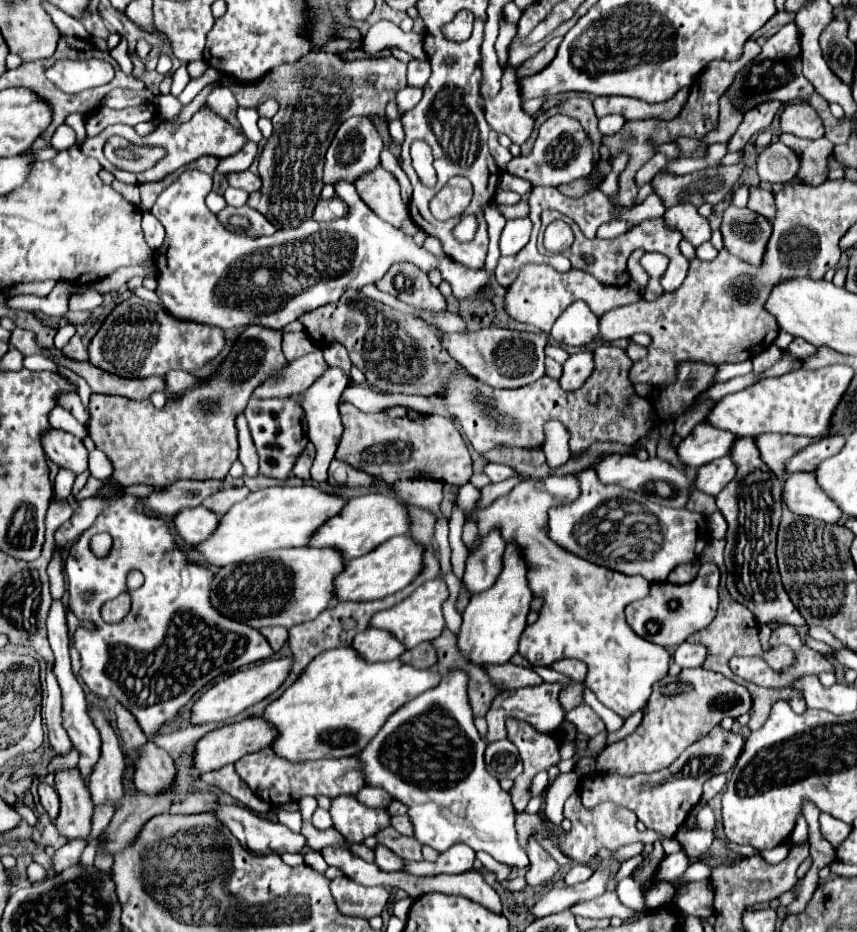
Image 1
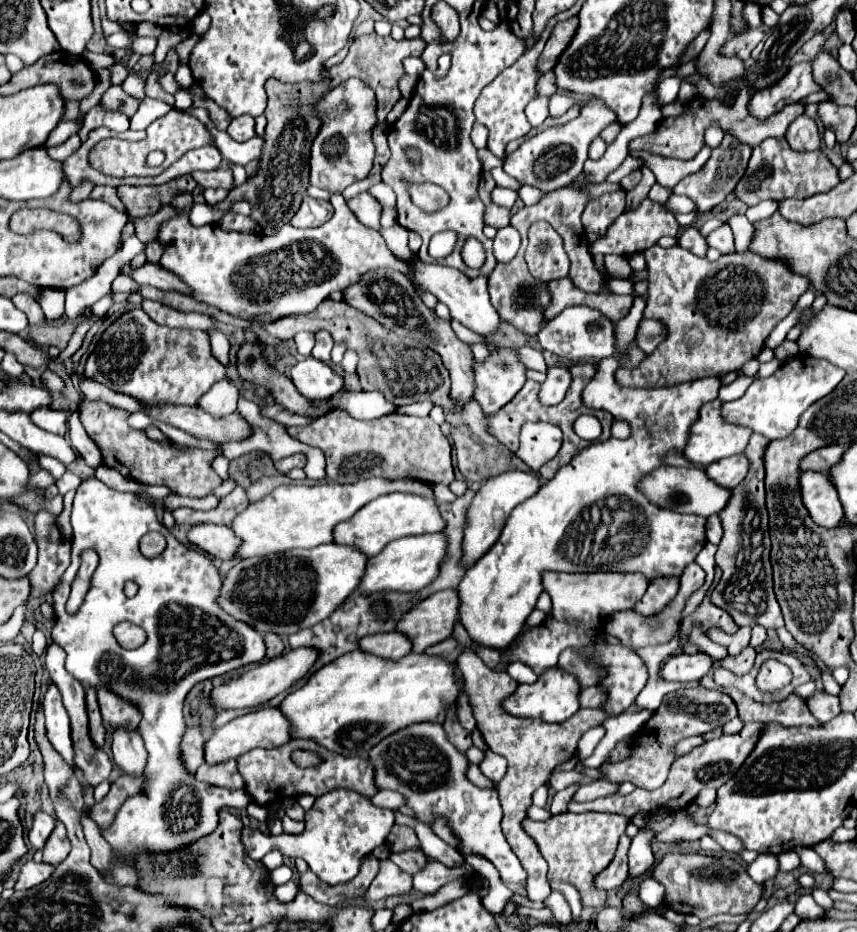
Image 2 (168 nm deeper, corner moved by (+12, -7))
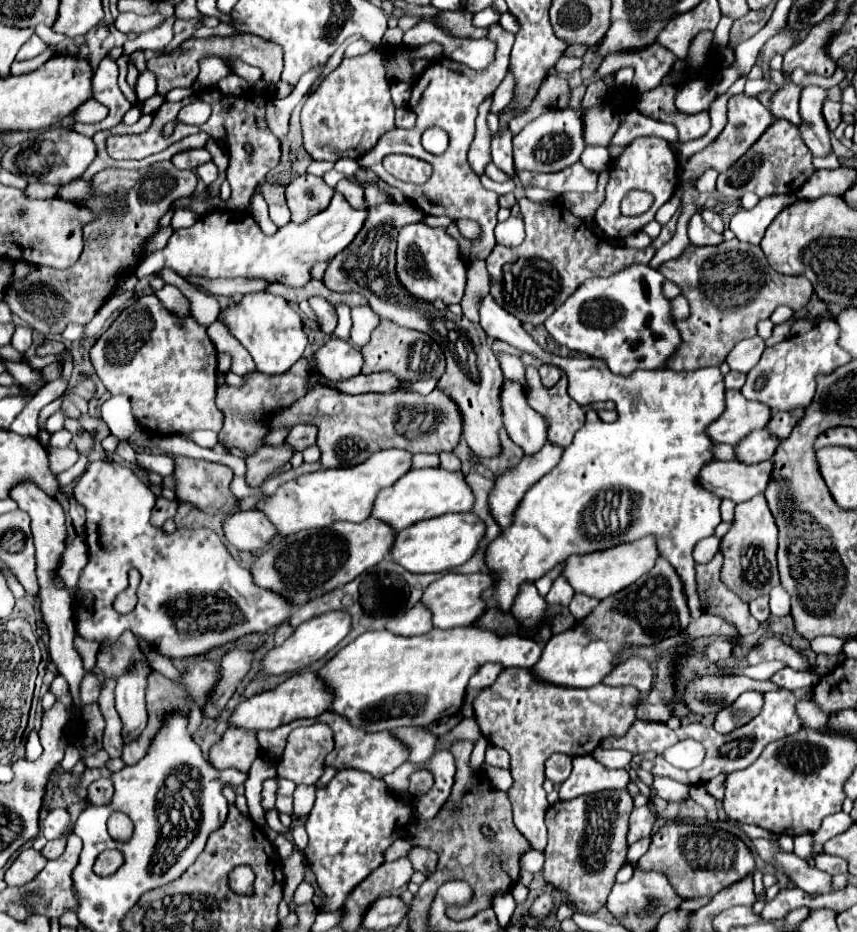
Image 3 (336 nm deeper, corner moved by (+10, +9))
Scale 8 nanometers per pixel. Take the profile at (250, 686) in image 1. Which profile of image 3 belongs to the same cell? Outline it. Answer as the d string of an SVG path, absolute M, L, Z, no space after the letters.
M329 612L329 614L321 614L313 620L303 622L281 646L277 646L265 654L265 658L259 662L259 674L279 676L279 674L299 672L301 668L309 666L311 662L323 658L329 650L333 650L347 636L349 624L351 624L351 620L349 620L347 612Z

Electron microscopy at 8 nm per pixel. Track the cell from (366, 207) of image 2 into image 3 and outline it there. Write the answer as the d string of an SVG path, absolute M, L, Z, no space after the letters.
M341 180L341 182L337 184L335 190L341 192L353 208L361 208L361 210L367 208L367 200L365 200L365 192L363 192L363 188L357 186L357 184L353 184L351 180Z

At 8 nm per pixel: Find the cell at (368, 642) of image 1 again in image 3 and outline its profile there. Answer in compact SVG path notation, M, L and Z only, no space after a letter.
M415 604L405 614L389 620L385 628L393 634L399 634L399 636L417 636L417 634L429 632L433 626L431 626L427 608L423 604Z

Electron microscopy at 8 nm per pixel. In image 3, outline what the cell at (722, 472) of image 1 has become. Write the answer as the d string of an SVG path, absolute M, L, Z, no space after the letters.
M753 430L735 446L735 460L743 464L757 464L769 460L777 448L779 440L773 440L765 430Z

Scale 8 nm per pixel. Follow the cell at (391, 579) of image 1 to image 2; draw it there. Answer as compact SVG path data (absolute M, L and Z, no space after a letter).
M443 532L399 538L387 544L381 554L373 556L367 564L365 578L359 584L361 592L375 590L399 590L399 592L419 592L439 576L439 566L447 556L447 538Z

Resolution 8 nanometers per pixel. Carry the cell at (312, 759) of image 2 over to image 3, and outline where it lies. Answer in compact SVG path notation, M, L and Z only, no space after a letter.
M315 722L313 726L295 728L287 738L287 748L281 756L281 764L277 764L277 776L287 778L299 784L315 784L323 774L323 758L333 750L333 732L327 724Z

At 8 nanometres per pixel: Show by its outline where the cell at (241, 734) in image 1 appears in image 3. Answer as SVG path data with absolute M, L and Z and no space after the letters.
M313 672L293 674L283 684L243 700L229 716L229 726L241 728L241 730L255 730L255 732L275 730L293 720L321 716L329 708L329 704L331 704L331 692L323 686L323 682L317 678L317 674L313 674Z

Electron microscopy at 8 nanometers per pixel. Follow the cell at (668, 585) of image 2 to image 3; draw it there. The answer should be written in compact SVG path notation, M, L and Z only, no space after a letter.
M657 558L651 572L641 576L641 580L601 600L601 604L587 618L575 622L571 630L551 636L531 672L537 680L547 684L565 688L591 688L615 668L617 652L625 644L647 646L659 642L679 634L689 622L691 616L681 592L681 580L665 558Z

